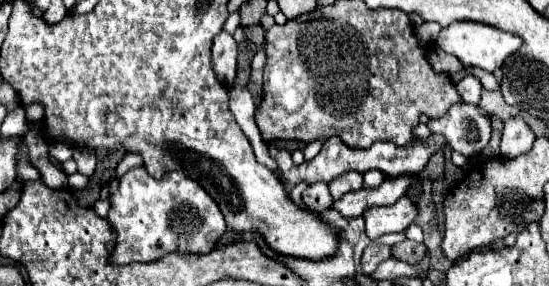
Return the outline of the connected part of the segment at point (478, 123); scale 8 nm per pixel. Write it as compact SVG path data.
M458 102L442 118L428 122L434 134L442 134L448 146L464 156L482 152L490 140L490 116L482 112L480 106L468 106L468 102Z

